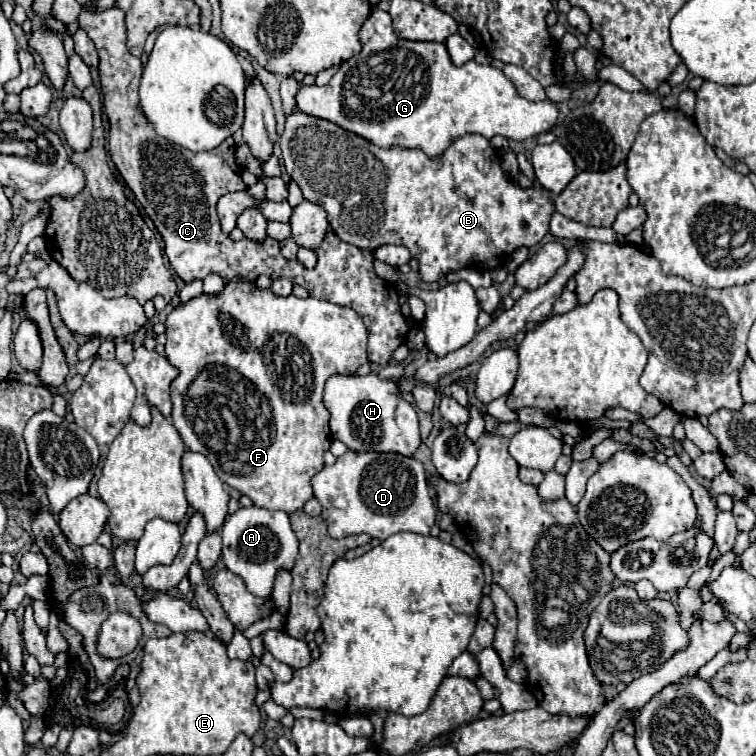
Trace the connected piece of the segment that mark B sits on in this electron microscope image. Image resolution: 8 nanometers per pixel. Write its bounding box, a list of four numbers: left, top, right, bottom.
[280,111,552,283]

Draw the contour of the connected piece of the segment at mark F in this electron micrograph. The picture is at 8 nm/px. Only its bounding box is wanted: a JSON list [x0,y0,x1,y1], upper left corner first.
[164,277,368,513]

